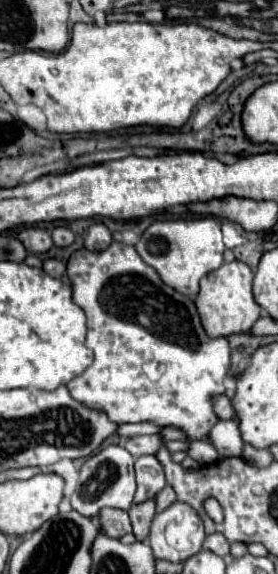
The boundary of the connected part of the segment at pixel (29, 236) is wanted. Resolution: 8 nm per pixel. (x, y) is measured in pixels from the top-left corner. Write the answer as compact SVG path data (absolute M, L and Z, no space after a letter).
M27 227L23 231L19 231L19 241L25 245L25 249L29 253L45 253L53 247L53 241L51 241L51 235L45 231L45 229L39 229L39 227Z

